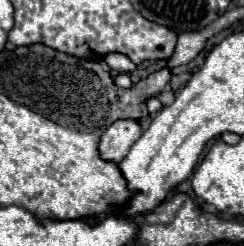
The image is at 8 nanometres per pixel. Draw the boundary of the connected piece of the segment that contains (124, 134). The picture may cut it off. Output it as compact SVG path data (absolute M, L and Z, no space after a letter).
M116 120L100 138L100 158L104 162L118 164L124 154L128 154L136 138L140 138L140 134L140 124L136 120Z

